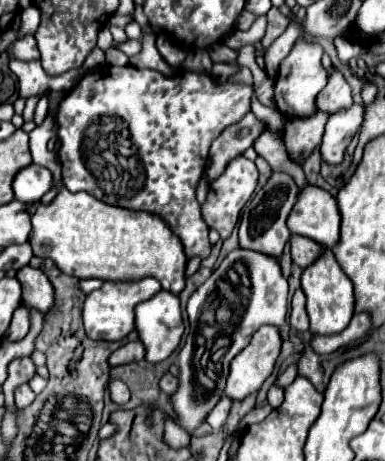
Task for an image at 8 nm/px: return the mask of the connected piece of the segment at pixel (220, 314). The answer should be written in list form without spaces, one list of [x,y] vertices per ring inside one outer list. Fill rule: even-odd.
[[[236,249],[236,251],[228,253],[222,259],[222,263],[212,271],[212,275],[206,279],[206,283],[202,283],[192,293],[192,297],[188,299],[188,307],[186,307],[188,319],[190,319],[190,333],[186,337],[184,347],[178,353],[178,369],[180,369],[178,389],[170,395],[170,403],[172,403],[172,409],[176,413],[176,423],[180,427],[184,427],[188,431],[188,435],[192,435],[206,421],[212,407],[220,401],[220,397],[224,393],[226,377],[230,371],[230,361],[250,343],[252,333],[266,323],[276,325],[282,331],[288,331],[288,327],[284,323],[286,309],[288,309],[288,281],[286,281],[286,277],[282,277],[278,259],[272,259],[268,255],[260,255],[258,251]],[[198,377],[200,377],[200,381],[210,381],[210,385],[204,387],[200,383],[200,391],[198,391],[198,385],[196,385]]]

